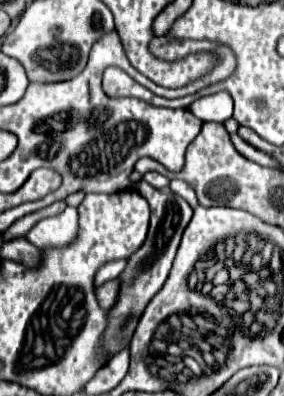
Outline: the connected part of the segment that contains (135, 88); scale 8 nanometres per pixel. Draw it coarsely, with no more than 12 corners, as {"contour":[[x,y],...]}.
{"contour":[[120,68],[104,70],[108,96],[132,96],[164,108],[188,108],[196,98],[156,96]]}

